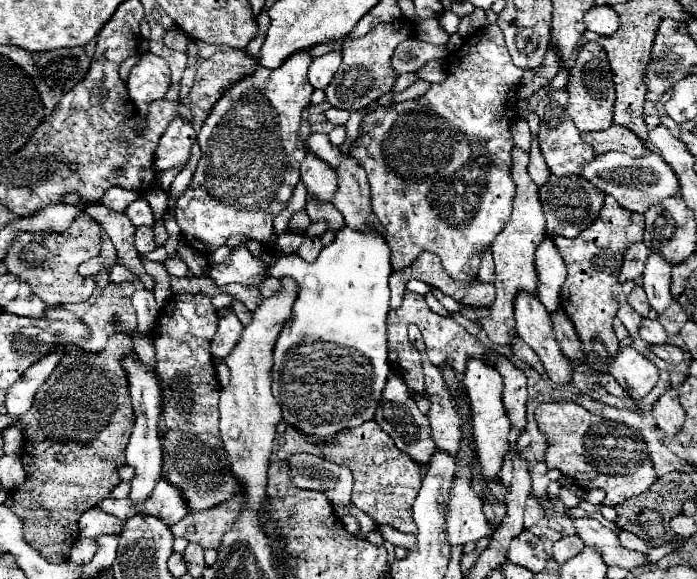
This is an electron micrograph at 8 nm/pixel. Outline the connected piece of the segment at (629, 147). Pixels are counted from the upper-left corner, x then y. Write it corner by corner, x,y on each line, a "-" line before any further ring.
612,124
608,130
588,132
588,134
582,132
580,136
582,136
582,140
586,144
590,144
594,148
596,154
604,154
604,152
610,152
610,150
616,150
616,152
624,152
624,154
630,154
634,158
640,158
640,156
650,152
646,148
646,144
640,140
640,136
636,136
626,126

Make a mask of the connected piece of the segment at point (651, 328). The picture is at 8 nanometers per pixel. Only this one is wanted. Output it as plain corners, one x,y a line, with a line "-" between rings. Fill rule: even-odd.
644,318
642,326
640,326
640,338
648,344
666,344
668,342
668,334
662,328
662,324
658,320
648,320
648,318

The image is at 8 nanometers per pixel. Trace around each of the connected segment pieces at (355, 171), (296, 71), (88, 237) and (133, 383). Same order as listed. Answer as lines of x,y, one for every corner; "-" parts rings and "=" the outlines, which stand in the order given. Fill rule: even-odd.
310,134
310,138
306,140
306,146
308,146
308,150
312,154
316,154
320,160
324,160
330,168
336,170
336,174
338,174
338,192
334,194
334,200
332,202
342,212
346,226
350,226
354,230
360,230
360,226
372,224
385,237
385,229
382,228
382,225
378,222
378,218
370,210
370,186
368,186
368,178
366,178
364,168
350,154
344,154
340,150
340,146
332,146
326,134
=
268,24
260,26
258,36
246,46
248,58
254,62
254,72
240,78
240,82
234,82
230,90
224,90
224,94
212,106
206,122
202,124
202,130
198,134
202,158
192,176
194,184
178,198
174,206
174,218
182,230
186,244
202,254
210,254
216,248
224,246
232,234
240,234
258,240
268,248
276,248
276,232
272,222
292,198
298,184
300,162
306,158
304,142
298,134
298,128
302,120
302,110
310,104
310,96
314,92
312,84
306,78
308,66
314,58
310,56
310,50
298,50
292,58
286,58
276,70
262,68
260,46
264,44
266,32
=
82,212
64,234
18,232
2,264
6,264
10,274
30,284
34,294
40,296
40,300
46,306
62,306
70,302
84,302
92,296
94,278
82,278
78,274
78,266
90,258
96,258
98,254
100,254
100,224
92,220
86,212
=
136,352
124,356
124,370
128,372
128,382
130,382
130,398
132,406
136,410
136,424
130,434
130,442
126,446
126,462
134,466
136,476
132,478
132,488
128,500
134,506
142,506
144,500
150,498
154,486
162,478
162,444
158,438
158,420
160,420
160,388
154,380
152,368
148,368

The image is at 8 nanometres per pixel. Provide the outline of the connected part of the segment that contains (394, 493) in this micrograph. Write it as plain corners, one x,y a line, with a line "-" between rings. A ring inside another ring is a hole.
376,420
364,422
362,426
352,428
352,430
344,430
344,434
340,434
340,438
336,438
336,442
316,442
316,438
308,438
308,434
304,434
304,438
308,442
318,444
324,450
324,458
328,458
336,464
344,464
352,470
352,476
356,482
354,490
352,490
352,504
356,508
360,508
370,518
374,518
376,524
388,524
400,532
416,534
416,524
412,520
412,502
416,500
416,494
418,494
420,482
422,482
420,464
412,462
412,458
408,458
408,454
404,454
402,450
396,450
392,438
388,434
384,434
384,430
380,430
380,424

